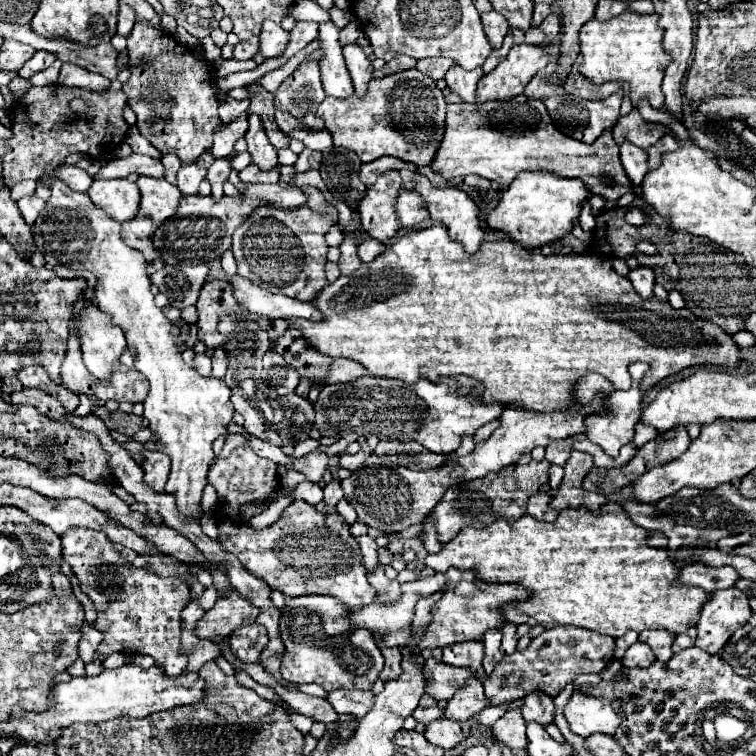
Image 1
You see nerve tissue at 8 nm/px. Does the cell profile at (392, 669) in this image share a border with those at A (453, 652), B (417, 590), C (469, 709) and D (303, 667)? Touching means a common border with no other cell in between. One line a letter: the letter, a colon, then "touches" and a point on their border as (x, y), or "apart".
A: apart
B: touches (388, 645)
C: apart
D: touches (382, 656)

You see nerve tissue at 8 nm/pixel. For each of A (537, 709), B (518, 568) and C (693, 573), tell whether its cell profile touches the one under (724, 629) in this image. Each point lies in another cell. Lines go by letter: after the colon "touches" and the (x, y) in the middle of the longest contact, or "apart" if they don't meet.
A: apart
B: touches (701, 608)
C: touches (724, 589)

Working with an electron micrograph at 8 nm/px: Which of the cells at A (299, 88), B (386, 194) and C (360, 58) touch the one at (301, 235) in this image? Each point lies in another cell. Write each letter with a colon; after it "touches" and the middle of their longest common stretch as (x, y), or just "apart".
A: apart
B: apart
C: apart

